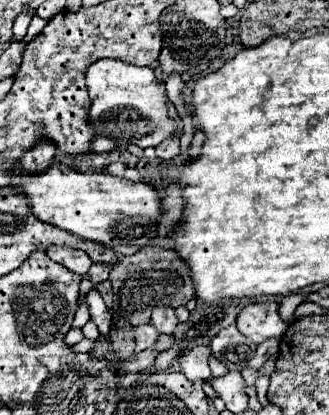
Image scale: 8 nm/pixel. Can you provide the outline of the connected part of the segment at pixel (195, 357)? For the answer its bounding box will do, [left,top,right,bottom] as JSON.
[180,346,210,380]

